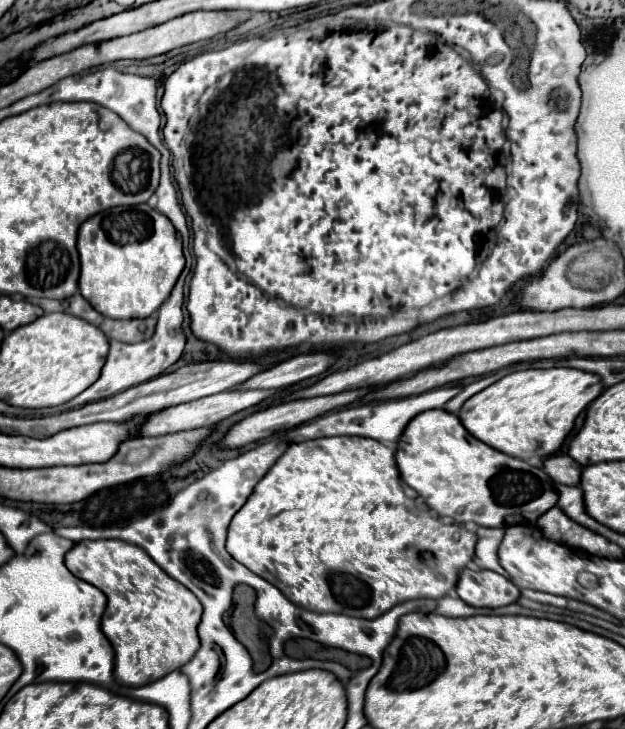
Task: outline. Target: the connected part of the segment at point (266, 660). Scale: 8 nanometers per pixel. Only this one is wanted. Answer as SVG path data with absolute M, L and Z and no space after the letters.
M246 584L236 586L232 622L229 611L225 613L223 619L226 624L230 623L232 626L236 640L242 642L250 652L254 662L254 672L264 672L272 662L268 641L273 630L267 623L256 618L254 602L256 602L256 592L250 586Z

